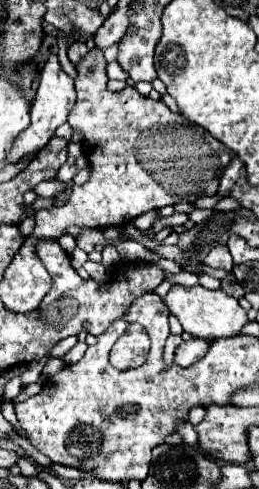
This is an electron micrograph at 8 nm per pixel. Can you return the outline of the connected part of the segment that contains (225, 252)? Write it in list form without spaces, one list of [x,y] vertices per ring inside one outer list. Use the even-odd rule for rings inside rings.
[[[221,244],[213,246],[213,248],[203,256],[203,264],[205,264],[205,266],[211,266],[211,268],[225,268],[225,270],[229,270],[229,272],[231,272],[231,268],[235,266],[235,264],[233,264],[233,258],[231,258],[231,254],[229,254],[229,248],[227,248],[227,246],[221,246]]]

